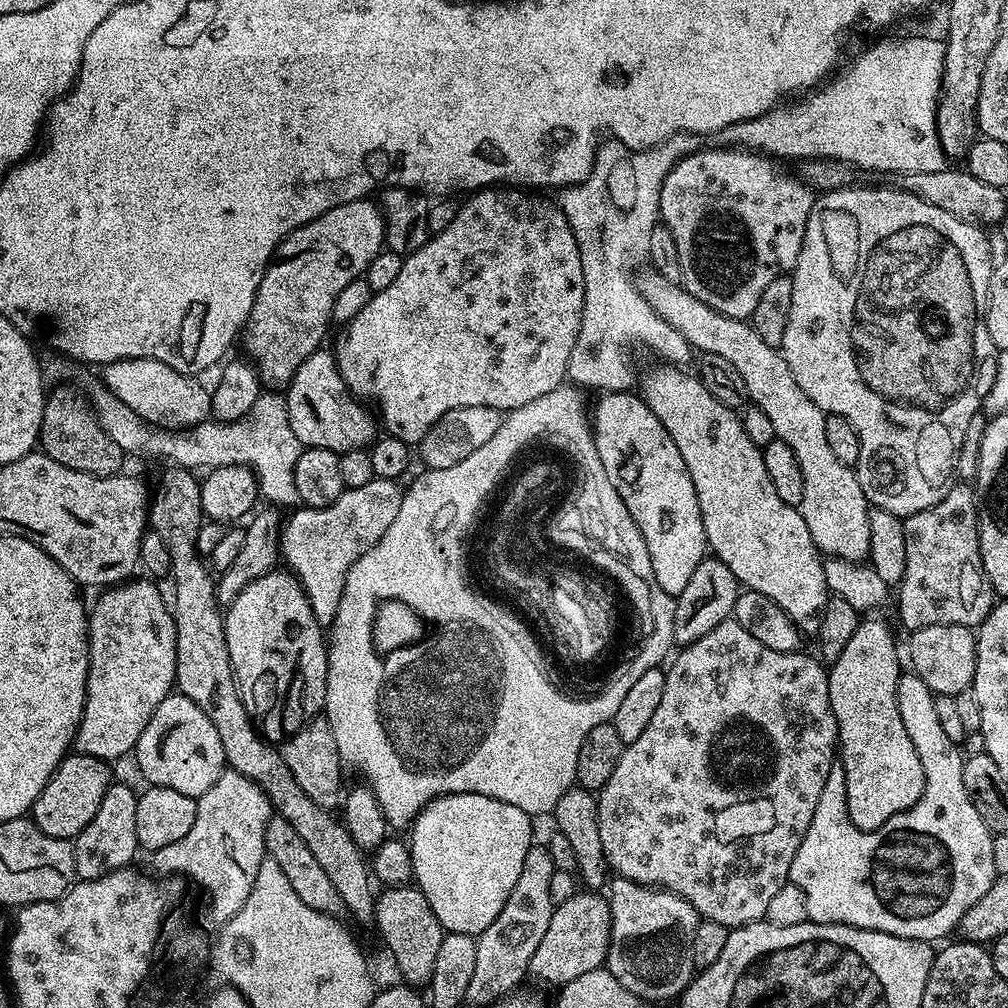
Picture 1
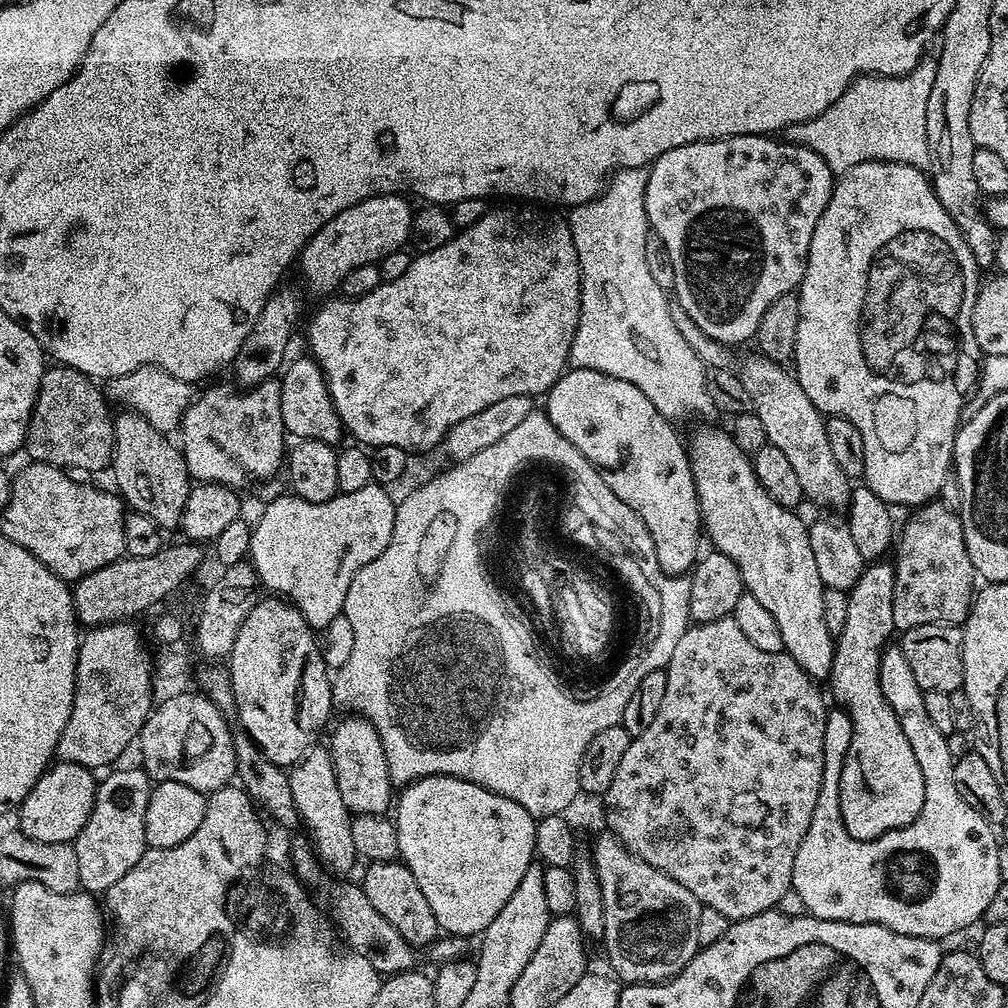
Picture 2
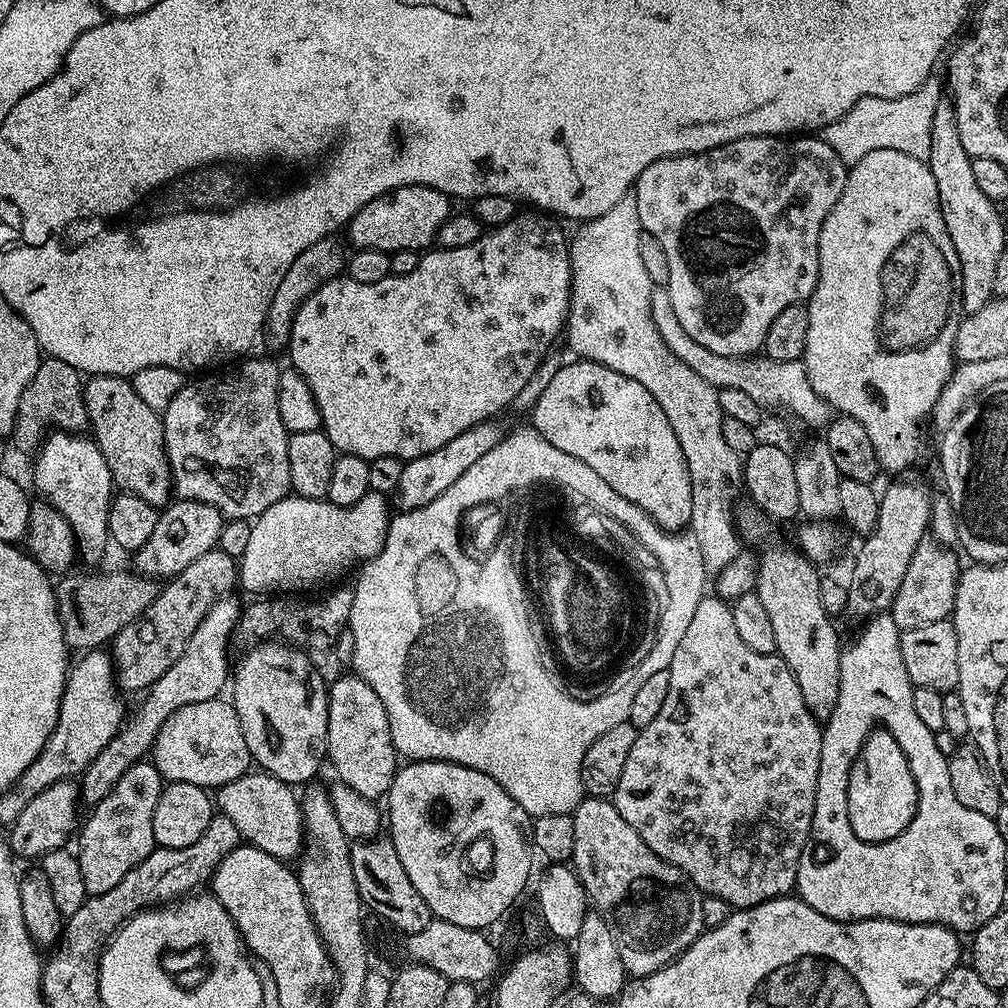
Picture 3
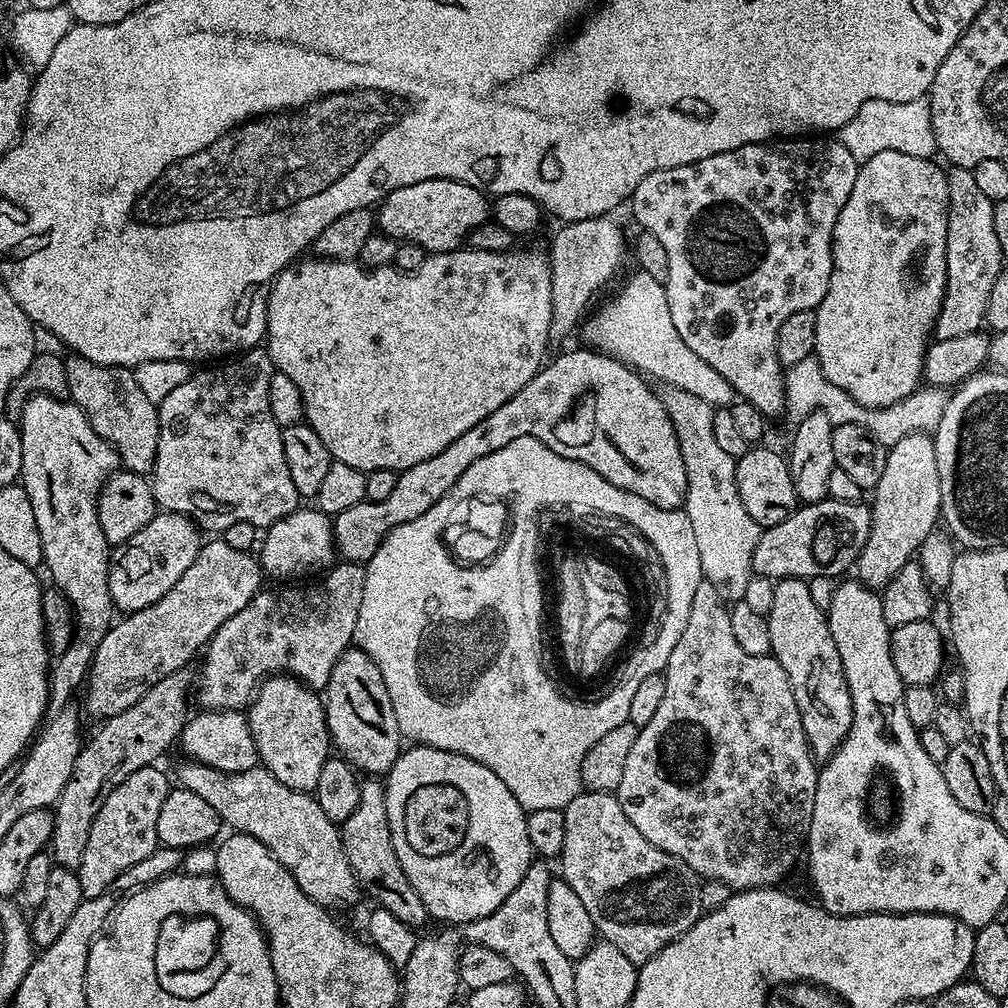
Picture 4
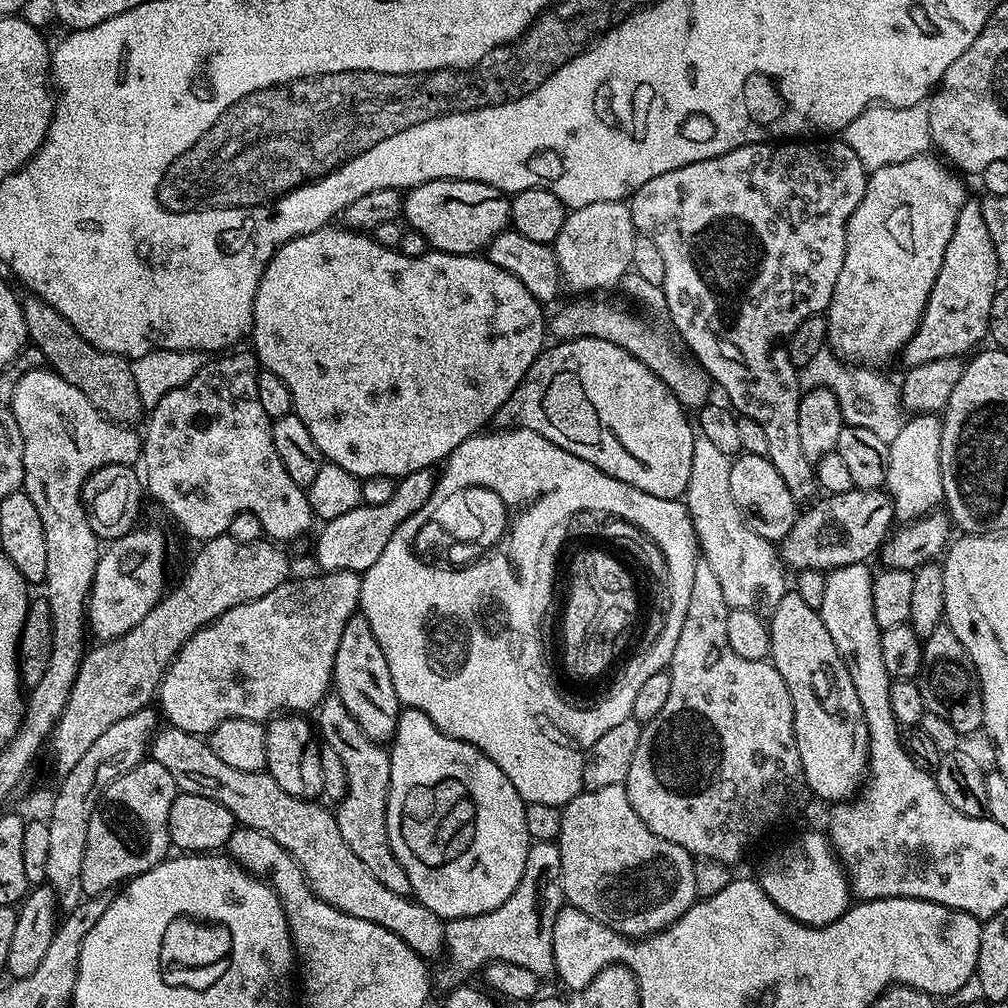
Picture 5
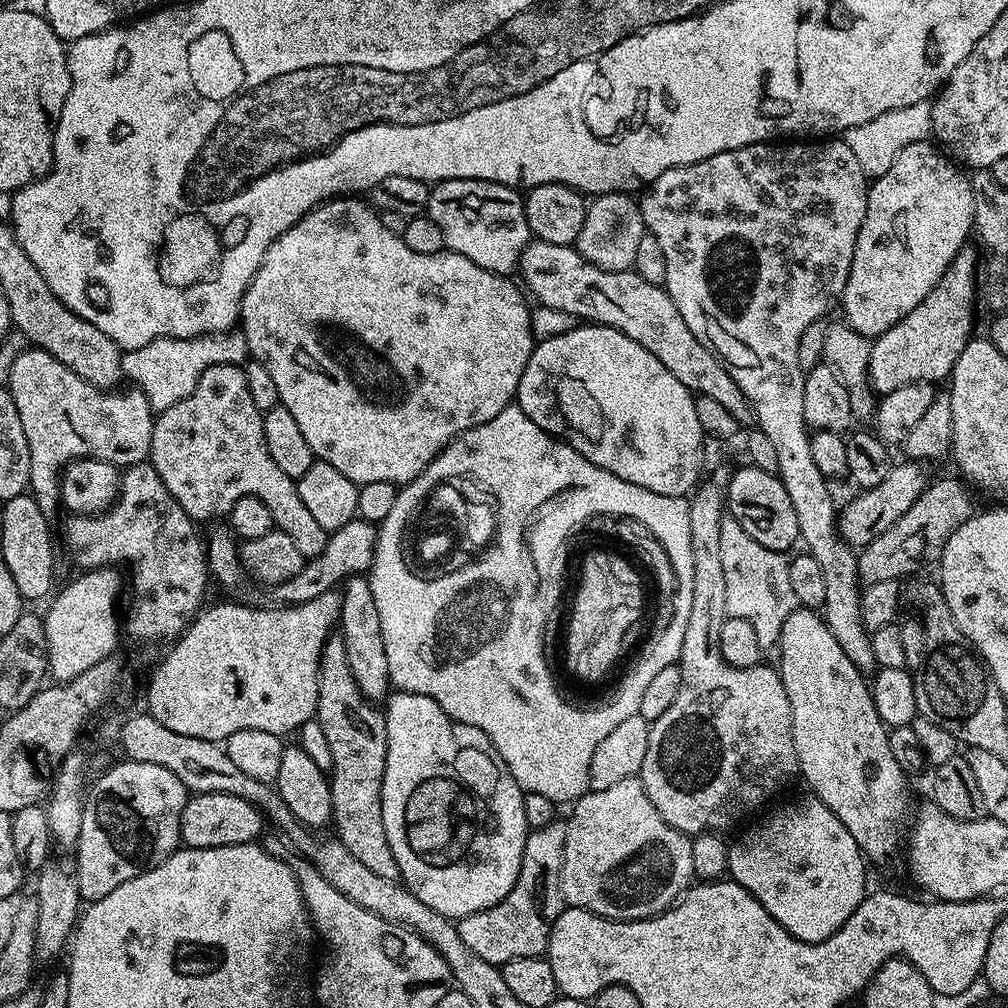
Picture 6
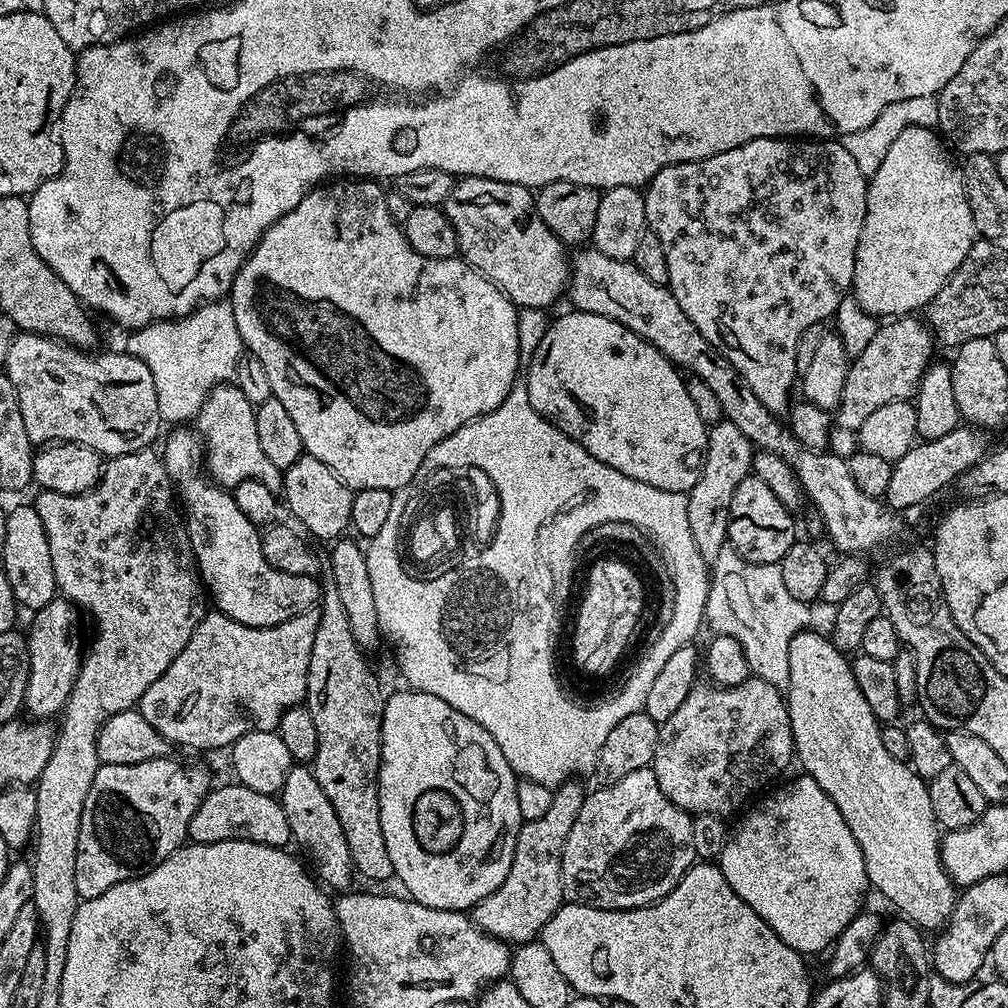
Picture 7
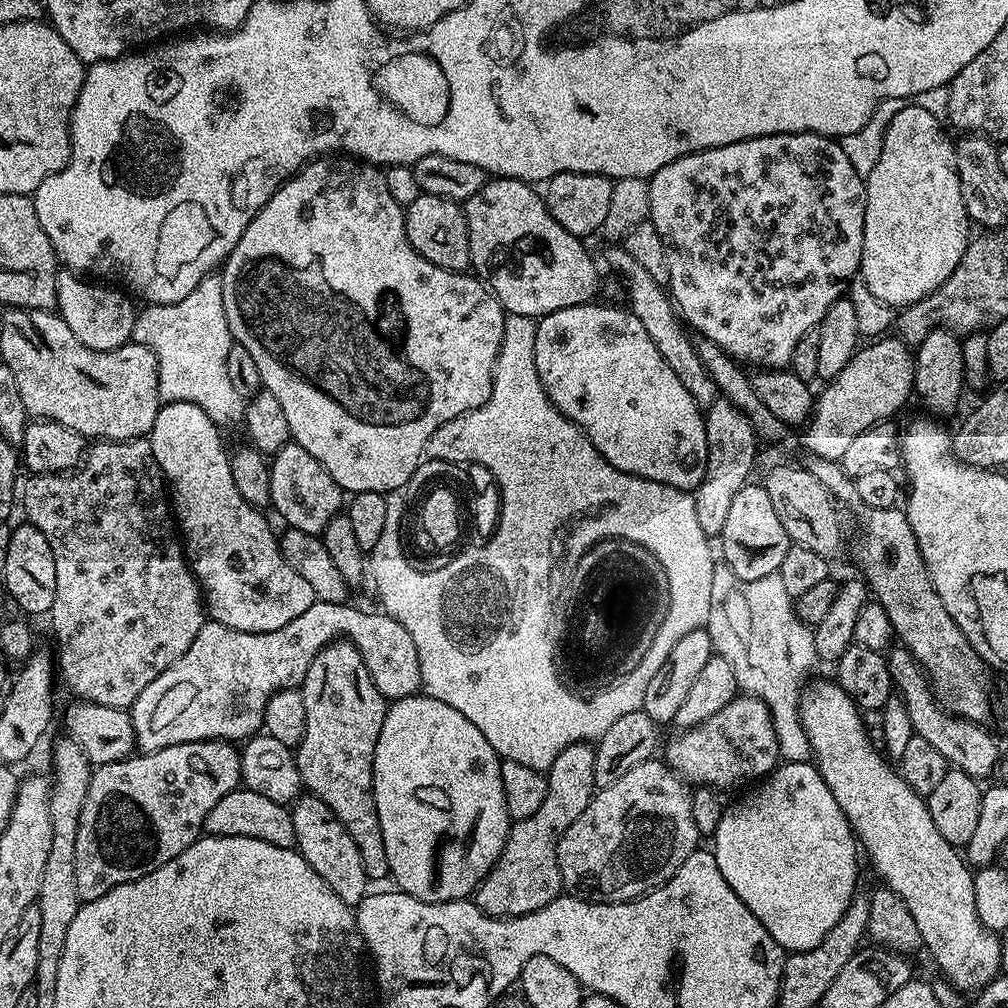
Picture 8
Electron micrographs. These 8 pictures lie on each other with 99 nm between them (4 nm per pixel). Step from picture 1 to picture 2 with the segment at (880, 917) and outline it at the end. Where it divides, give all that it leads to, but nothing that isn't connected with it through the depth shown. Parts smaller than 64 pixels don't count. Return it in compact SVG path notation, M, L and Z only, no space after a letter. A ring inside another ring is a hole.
M889 646L880 655L880 685L882 694L898 714L898 722L910 738L914 758L922 766L922 778L926 782L926 798L922 810L910 826L882 834L873 840L855 840L846 834L842 822L840 805L840 779L846 750L852 737L852 723L848 713L843 710L829 711L826 718L826 734L822 734L822 790L818 790L818 802L814 806L814 818L810 818L810 830L798 846L798 858L794 858L792 892L804 903L803 911L820 920L833 920L847 924L877 924L886 926L898 934L917 936L937 942L943 936L952 936L963 928L971 926L975 920L984 920L984 912L994 902L1002 883L998 874L998 850L1001 841L996 840L993 825L989 824L974 806L966 806L966 798L958 794L954 786L954 766L956 760L950 754L947 737L935 728L926 715L924 692L914 679L910 666L906 663L906 654L898 646Z

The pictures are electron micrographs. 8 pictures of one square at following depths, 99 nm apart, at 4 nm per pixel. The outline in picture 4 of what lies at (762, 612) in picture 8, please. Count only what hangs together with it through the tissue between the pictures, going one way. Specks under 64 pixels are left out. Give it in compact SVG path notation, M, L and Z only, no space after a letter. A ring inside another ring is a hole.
M667 386L659 389L658 395L666 414L670 414L670 422L674 426L674 434L678 438L678 446L682 450L682 458L686 462L686 478L688 493L684 499L683 512L688 515L694 529L694 539L698 545L698 555L702 557L702 574L704 579L720 592L726 602L745 599L744 591L748 583L754 580L752 571L752 555L754 546L758 546L758 538L762 531L760 525L746 514L746 506L742 506L742 498L736 485L737 459L726 454L714 438L714 409L712 405L702 402L702 398L694 398L694 394L686 394L686 390L678 390Z

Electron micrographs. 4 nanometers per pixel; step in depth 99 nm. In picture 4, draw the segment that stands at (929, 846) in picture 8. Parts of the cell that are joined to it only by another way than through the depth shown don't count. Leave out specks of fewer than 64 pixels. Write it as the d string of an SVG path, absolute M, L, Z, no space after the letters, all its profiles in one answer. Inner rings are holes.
M777 580L772 592L772 605L766 608L770 626L771 655L786 670L790 678L790 690L794 690L794 702L798 702L798 714L802 714L802 730L817 761L829 760L846 738L852 721L852 699L848 683L844 677L842 658L838 658L838 646L830 634L830 626L825 609L814 606L810 599L807 580Z

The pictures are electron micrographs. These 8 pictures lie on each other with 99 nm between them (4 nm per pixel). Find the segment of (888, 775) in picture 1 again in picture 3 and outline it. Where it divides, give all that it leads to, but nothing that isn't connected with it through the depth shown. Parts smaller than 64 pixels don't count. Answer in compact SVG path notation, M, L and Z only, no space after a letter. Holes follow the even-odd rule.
M900 478L897 484L889 486L885 492L879 493L880 509L878 510L878 522L874 530L868 536L859 541L860 549L852 560L852 577L847 577L848 607L849 613L867 618L887 613L892 607L894 598L898 594L898 586L902 586L902 578L906 574L906 566L910 566L910 558L914 558L914 550L921 541L926 538L932 518L932 492L924 489L922 485L915 484L912 480ZM880 726L869 732L854 766L848 783L848 813L850 826L862 842L877 844L890 838L898 838L916 813L918 790L916 779L910 770L910 762L904 753L904 745L897 733Z

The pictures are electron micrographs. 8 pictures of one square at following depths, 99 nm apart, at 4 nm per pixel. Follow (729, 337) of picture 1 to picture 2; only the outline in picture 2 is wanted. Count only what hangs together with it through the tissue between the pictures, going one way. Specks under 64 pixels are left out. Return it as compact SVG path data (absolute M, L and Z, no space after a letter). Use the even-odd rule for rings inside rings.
M753 354L748 364L738 368L738 375L746 390L750 390L752 412L762 420L767 443L778 446L778 450L786 454L794 474L798 474L805 497L816 504L825 504L828 510L847 509L853 481L838 467L826 439L825 417L816 409L814 402L806 398L806 390L802 390L795 375L785 365L775 364L759 354Z

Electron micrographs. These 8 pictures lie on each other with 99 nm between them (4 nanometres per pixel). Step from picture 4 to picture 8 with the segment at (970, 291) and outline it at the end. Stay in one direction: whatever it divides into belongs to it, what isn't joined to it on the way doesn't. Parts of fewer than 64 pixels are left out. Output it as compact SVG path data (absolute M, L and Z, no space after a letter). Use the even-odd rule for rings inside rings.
M876 338L865 343L855 354L852 360L842 366L842 370L833 380L827 381L823 385L824 389L818 392L814 400L812 415L807 421L804 432L804 444L812 451L811 455L817 460L839 461L842 454L846 454L846 449L850 447L850 442L862 430L874 427L875 424L888 422L893 419L892 415L914 396L914 370L916 361L909 345L899 338Z

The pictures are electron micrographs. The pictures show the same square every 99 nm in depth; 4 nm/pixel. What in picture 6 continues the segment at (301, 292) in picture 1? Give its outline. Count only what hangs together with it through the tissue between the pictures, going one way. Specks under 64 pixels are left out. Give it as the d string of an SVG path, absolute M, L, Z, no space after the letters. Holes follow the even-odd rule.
M441 180L431 185L427 216L444 235L444 247L462 254L499 276L511 277L519 269L520 255L533 239L526 222L524 196L515 188L489 180Z

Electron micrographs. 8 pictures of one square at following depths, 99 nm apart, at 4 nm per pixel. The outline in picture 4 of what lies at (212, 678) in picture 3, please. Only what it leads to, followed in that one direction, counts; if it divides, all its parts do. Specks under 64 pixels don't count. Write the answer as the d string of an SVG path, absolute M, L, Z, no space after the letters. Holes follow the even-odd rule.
M186 667L154 682L130 710L107 717L101 723L104 725L93 734L92 741L81 747L70 782L66 782L52 812L50 856L59 867L79 869L82 850L86 850L86 842L90 839L90 826L94 826L94 818L110 790L126 782L134 770L153 767L159 761L156 759L179 741L190 719L188 695L191 692L193 695L194 672Z

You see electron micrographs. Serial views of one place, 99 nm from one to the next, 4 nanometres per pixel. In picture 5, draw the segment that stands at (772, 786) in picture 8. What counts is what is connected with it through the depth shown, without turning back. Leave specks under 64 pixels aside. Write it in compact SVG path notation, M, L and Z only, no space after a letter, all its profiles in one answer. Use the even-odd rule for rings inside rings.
M823 831L800 836L789 848L784 848L758 875L762 890L790 918L815 928L834 922L850 907L848 874L839 856Z

